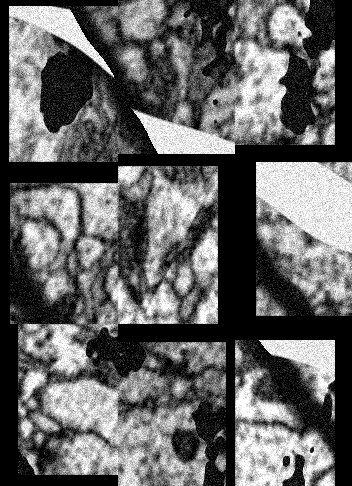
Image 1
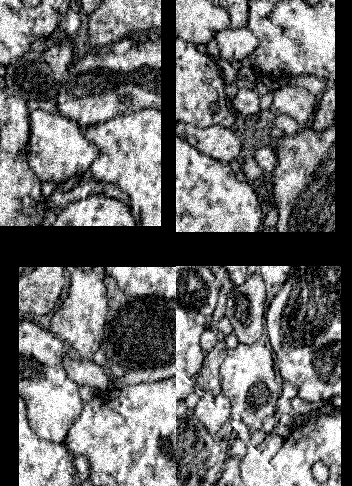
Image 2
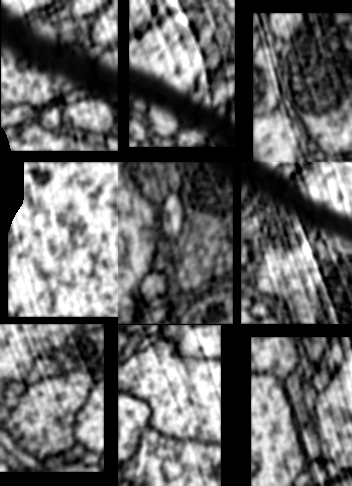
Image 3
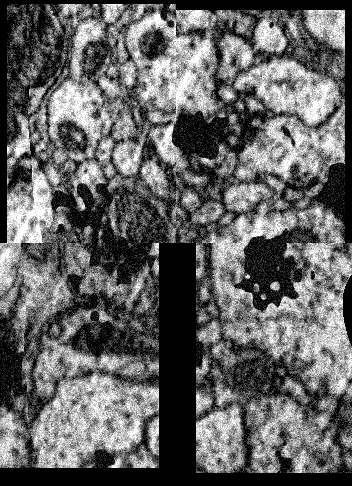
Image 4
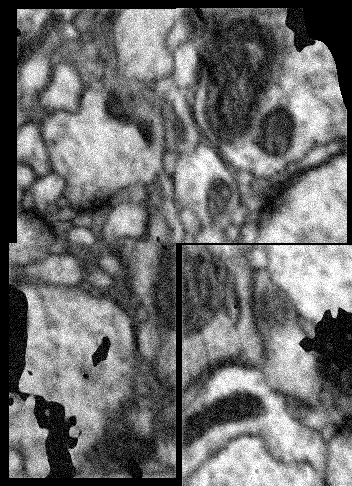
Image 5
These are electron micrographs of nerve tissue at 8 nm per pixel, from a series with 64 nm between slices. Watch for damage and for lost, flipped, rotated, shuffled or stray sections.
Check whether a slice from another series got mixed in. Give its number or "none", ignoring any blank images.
none

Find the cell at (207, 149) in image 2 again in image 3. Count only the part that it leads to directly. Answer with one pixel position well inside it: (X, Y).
(96, 115)

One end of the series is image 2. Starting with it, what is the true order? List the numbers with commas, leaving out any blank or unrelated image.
2, 5, 4, 1, 3

